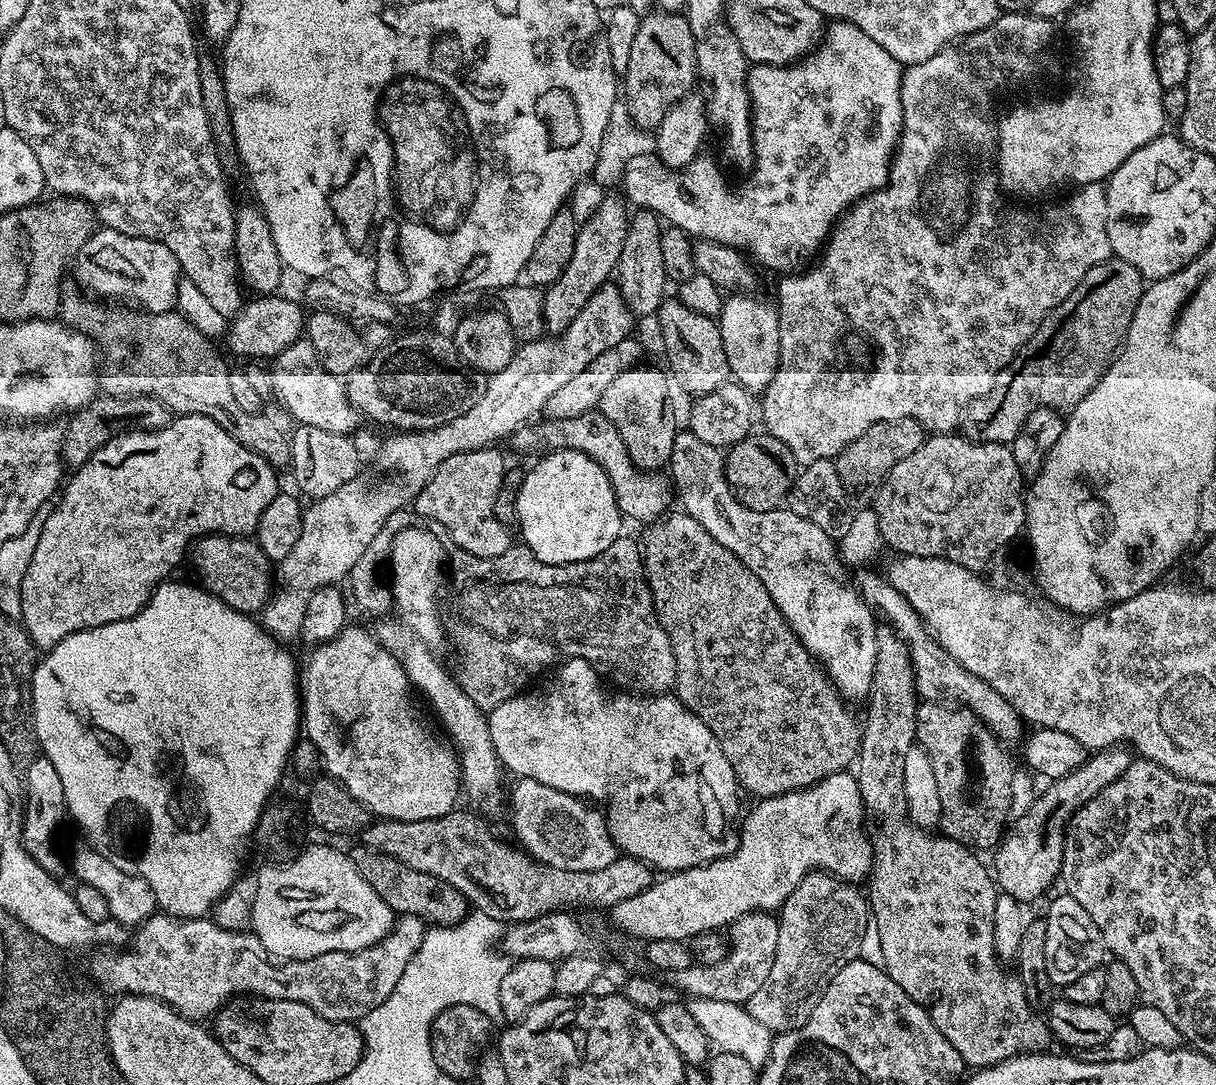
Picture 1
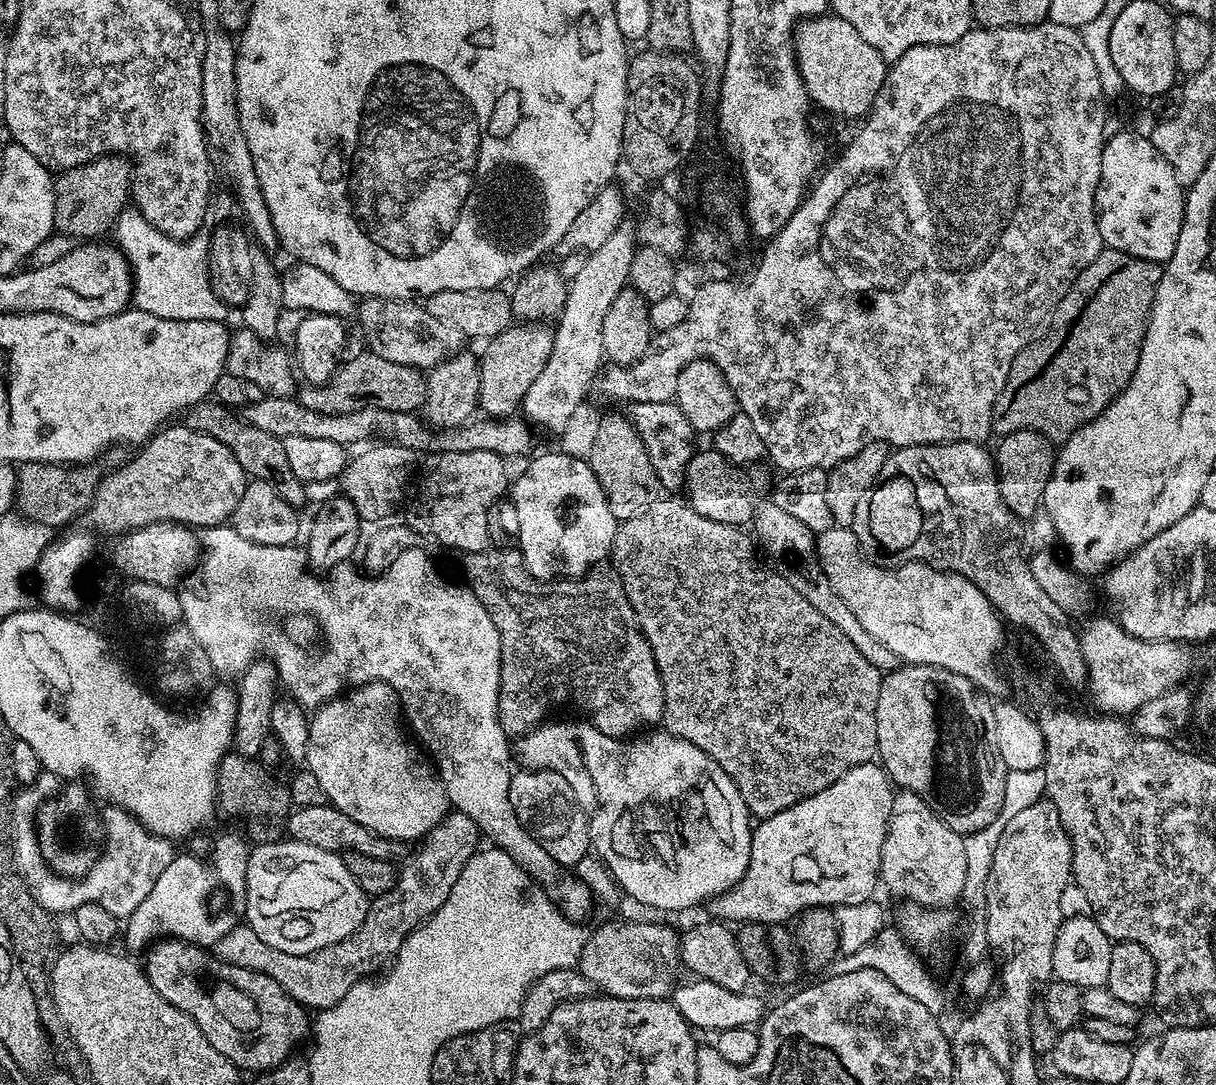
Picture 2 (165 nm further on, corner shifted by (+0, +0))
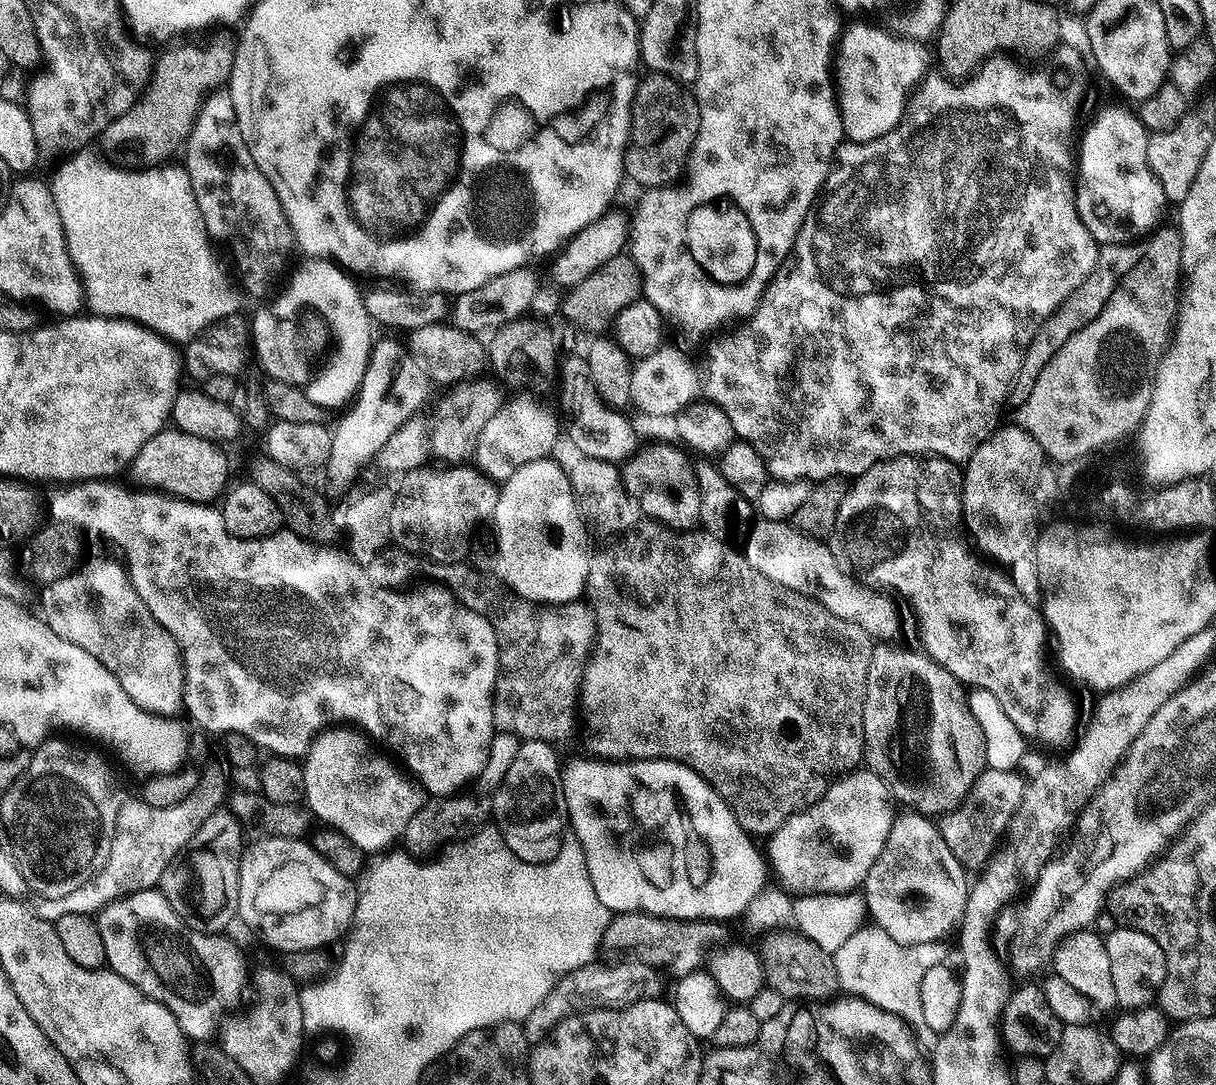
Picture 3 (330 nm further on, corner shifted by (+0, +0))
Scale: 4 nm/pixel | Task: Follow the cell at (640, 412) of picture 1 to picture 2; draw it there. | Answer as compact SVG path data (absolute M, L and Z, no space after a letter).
M627 415L601 418L592 436L592 445L588 448L586 459L594 472L594 478L598 480L598 486L604 492L610 514L614 514L616 521L629 520L642 514L646 506L657 500L658 481L654 468L650 466L642 440L638 438L636 428Z

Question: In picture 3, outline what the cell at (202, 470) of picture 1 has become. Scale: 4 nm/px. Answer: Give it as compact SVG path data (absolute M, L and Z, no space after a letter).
M175 426L165 427L164 431L154 434L142 446L142 450L137 454L136 459L132 461L131 471L136 471L136 476L140 480L146 480L147 485L155 489L163 490L169 496L175 496L182 500L191 500L194 504L206 504L216 499L229 487L228 480L228 460L224 457L223 447L217 446L213 441L194 438L194 434L186 434Z

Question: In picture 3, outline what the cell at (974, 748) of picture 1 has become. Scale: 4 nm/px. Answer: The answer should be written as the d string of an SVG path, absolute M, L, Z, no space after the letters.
M888 642L873 647L864 695L864 751L871 771L884 779L893 797L929 818L956 808L966 798L986 765L982 730L970 714L965 685L923 651L891 648Z

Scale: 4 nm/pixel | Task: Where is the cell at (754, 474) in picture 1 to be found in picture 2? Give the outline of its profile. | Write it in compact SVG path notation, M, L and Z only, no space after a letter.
M699 449L693 453L682 477L686 502L700 517L736 527L747 525L763 497L762 492L766 492L769 487L767 474L759 468L729 464L726 457L716 449Z

